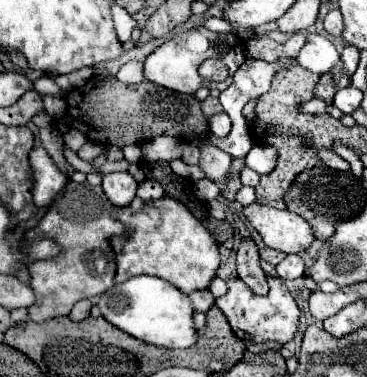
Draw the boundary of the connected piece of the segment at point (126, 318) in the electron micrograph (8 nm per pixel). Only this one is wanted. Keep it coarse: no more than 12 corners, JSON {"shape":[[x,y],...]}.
{"shape":[[134,276],[98,298],[102,316],[160,348],[196,342],[186,294]]}

